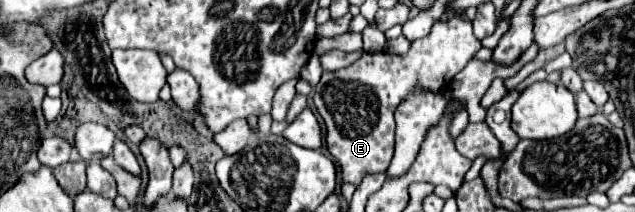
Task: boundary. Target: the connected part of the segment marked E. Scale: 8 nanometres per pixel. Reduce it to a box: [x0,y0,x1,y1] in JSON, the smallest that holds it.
[313,16,481,186]

